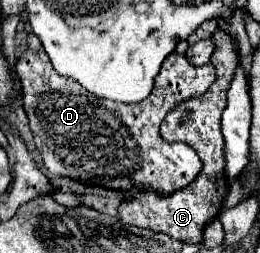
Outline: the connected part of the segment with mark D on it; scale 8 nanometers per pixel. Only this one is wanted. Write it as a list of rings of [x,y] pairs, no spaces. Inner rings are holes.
[[[27,50],[17,60],[17,76],[23,88],[23,106],[35,144],[51,174],[69,176],[91,186],[105,186],[125,194],[157,192],[169,196],[189,182],[201,170],[201,160],[185,142],[165,142],[159,126],[177,104],[201,96],[215,80],[213,64],[193,66],[185,54],[173,52],[165,58],[155,78],[153,92],[139,104],[103,100],[89,94],[81,84],[57,74],[49,56],[39,50]]]

